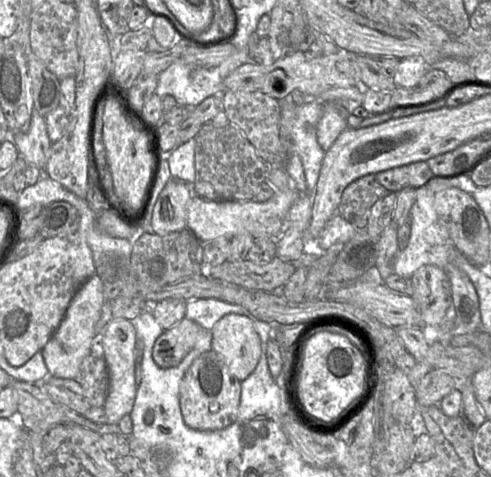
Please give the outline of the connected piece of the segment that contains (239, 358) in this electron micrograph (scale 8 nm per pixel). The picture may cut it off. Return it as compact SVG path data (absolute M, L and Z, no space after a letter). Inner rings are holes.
M230 313L223 316L210 331L212 350L220 356L234 377L239 381L245 380L255 370L262 352L261 340L253 321L247 316Z

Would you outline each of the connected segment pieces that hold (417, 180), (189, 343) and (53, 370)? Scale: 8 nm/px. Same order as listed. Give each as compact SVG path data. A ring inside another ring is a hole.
M420 161L379 172L375 177L389 192L398 193L406 188L418 189L425 185L430 179L437 176L433 175L426 161Z
M187 318L175 326L164 330L153 346L152 357L162 368L172 368L180 364L194 348L201 326Z
M94 274L75 293L63 320L50 340L41 350L49 375L57 378L77 379L83 359L90 354L96 334L96 323L105 303L104 285L101 277Z

